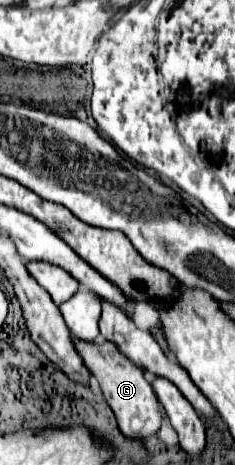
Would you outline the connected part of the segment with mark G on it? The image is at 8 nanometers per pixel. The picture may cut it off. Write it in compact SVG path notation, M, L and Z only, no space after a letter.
M74 338L74 344L76 344L80 358L84 360L84 366L98 380L108 406L116 414L116 420L118 420L122 434L128 436L128 438L150 438L150 436L154 436L160 430L164 414L160 410L158 398L156 398L150 382L144 378L144 372L134 362L130 362L122 352L118 352L118 348L108 340L84 342L84 340Z

